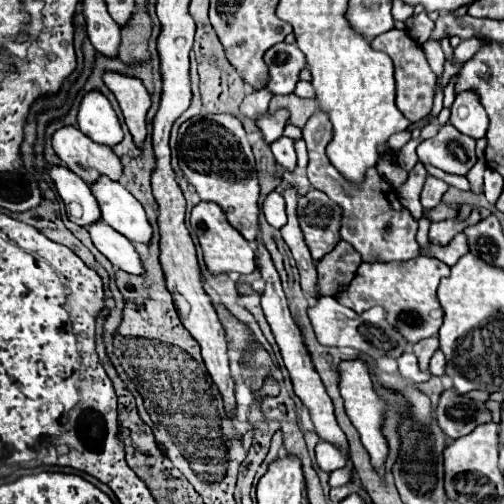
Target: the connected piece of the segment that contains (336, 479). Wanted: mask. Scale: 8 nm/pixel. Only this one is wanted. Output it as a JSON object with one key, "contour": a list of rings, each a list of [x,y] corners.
{"contour":[[[345,466],[341,470],[333,470],[329,474],[329,486],[345,486],[351,480],[351,470]]]}

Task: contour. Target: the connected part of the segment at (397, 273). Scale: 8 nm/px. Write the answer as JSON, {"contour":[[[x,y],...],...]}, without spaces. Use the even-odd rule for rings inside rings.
{"contour":[[[417,256],[407,262],[361,262],[355,278],[341,294],[337,294],[337,300],[357,314],[373,306],[381,306],[385,310],[387,322],[397,328],[409,344],[415,344],[435,336],[443,322],[443,310],[435,296],[443,276],[449,276],[449,266],[441,264],[441,260],[433,256]]]}

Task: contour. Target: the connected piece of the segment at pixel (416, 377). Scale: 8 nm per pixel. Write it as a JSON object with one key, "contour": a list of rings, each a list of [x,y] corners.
{"contour":[[[407,350],[407,354],[401,354],[401,358],[397,358],[399,362],[399,374],[407,380],[413,380],[413,382],[423,382],[429,378],[427,372],[421,372],[419,366],[417,366],[417,358],[413,352]]]}

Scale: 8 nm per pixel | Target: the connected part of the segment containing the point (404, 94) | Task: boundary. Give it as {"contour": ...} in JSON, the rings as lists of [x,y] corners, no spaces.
{"contour":[[[389,30],[371,40],[371,46],[379,52],[385,52],[395,66],[395,82],[397,82],[397,108],[409,122],[419,122],[433,108],[433,90],[437,84],[437,76],[431,72],[421,46],[405,32],[405,30]]]}

